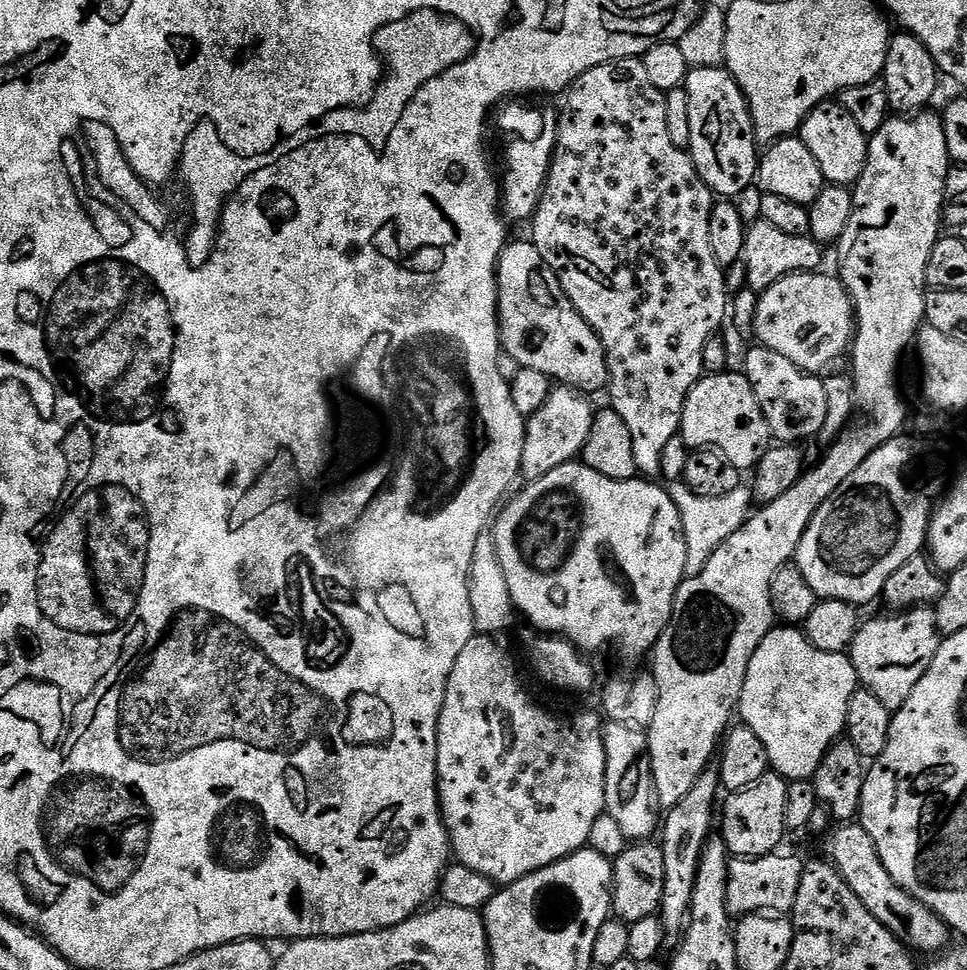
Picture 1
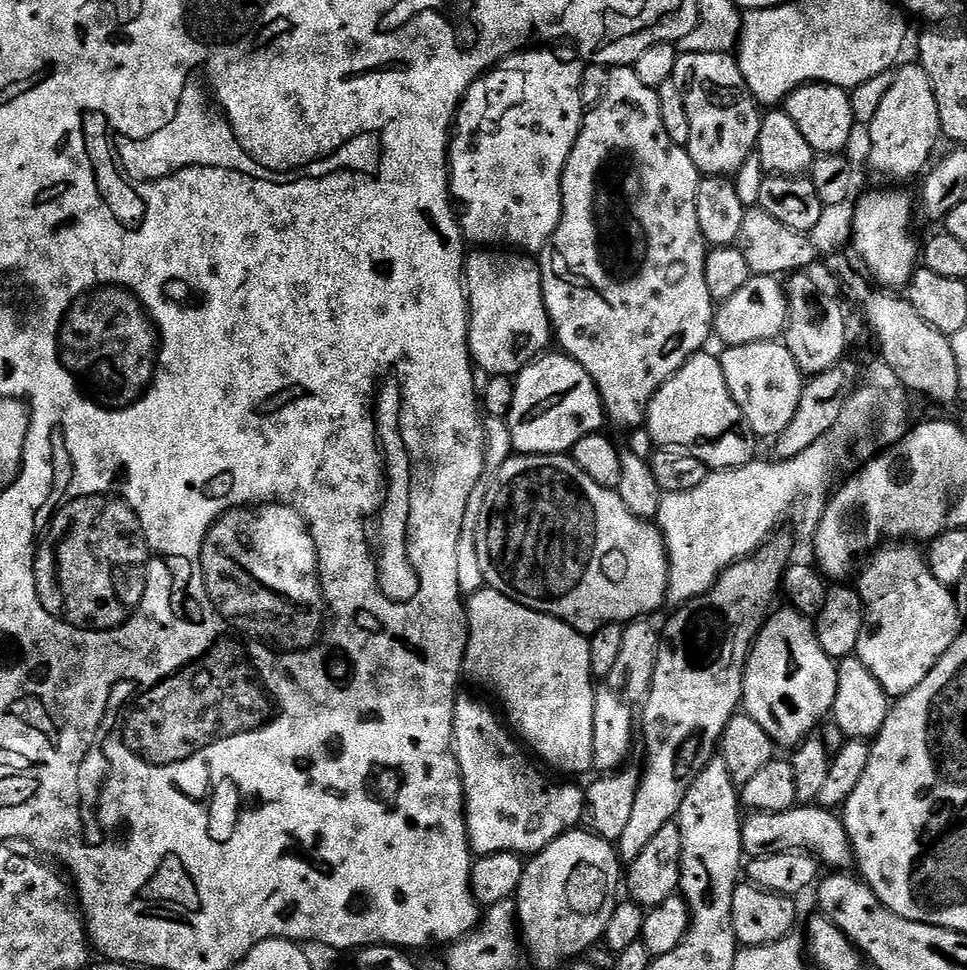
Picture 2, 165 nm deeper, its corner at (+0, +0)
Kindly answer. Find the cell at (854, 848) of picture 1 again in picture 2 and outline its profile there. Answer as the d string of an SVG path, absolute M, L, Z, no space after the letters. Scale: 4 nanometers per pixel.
M797 806L785 812L754 812L741 823L740 829L744 851L752 858L799 850L815 856L821 865L829 864L832 870L848 870L854 864L852 843L843 819L835 811L821 806Z

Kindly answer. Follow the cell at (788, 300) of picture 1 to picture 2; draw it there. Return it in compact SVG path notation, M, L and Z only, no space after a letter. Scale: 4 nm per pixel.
M753 274L734 294L734 298L723 301L716 310L715 335L720 335L721 345L733 348L767 340L779 341L788 326L789 299L785 285L774 276Z

